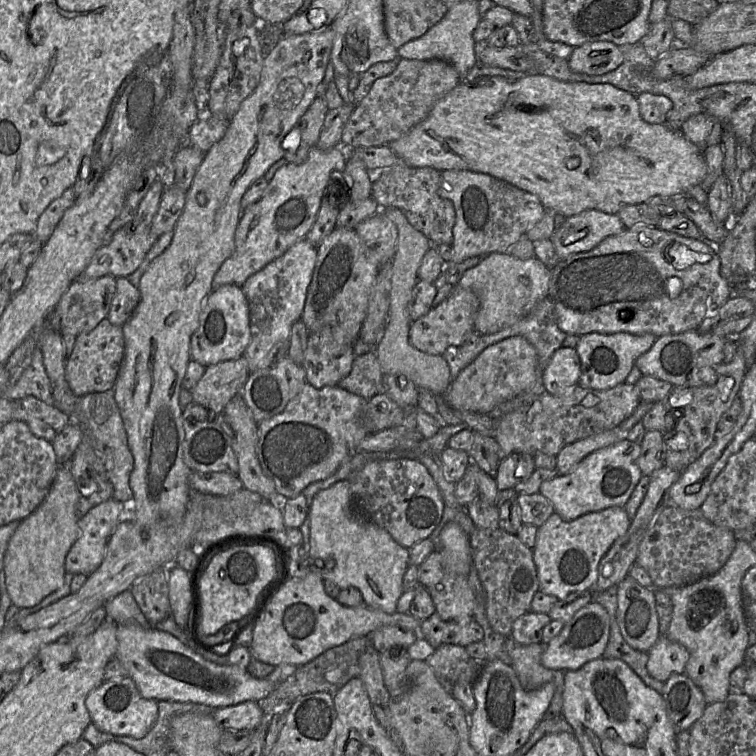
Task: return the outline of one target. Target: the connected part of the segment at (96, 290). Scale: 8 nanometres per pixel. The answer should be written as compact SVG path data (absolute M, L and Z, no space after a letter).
M111 275L75 279L55 308L59 314L60 333L78 336L93 330L105 319L116 293L116 280Z

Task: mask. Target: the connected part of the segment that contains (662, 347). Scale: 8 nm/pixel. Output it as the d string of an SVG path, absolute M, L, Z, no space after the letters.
M698 329L688 330L686 332L679 333L679 334L663 335L656 339L653 346L646 353L642 354L636 359L635 367L637 367L640 370L642 375L652 376L658 380L665 381L671 384L673 388L674 387L689 387L687 383L690 381L690 378L694 378L694 377L696 377L700 381L703 381L706 384L712 384L714 383L714 376L715 376L715 372L713 369L715 369L716 366L723 363L723 348L728 338L733 338L733 337L721 337L712 333L702 333Z

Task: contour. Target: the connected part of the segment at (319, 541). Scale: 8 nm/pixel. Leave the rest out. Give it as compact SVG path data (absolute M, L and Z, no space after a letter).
M349 480L338 481L333 485L331 485L330 487L318 492L312 501L312 505L309 511L309 519L310 519L310 549L308 552L309 571L318 574L323 580L333 581L340 589L348 587L357 588L361 592L364 604L368 607L379 609L387 614L395 613L397 608L397 601L400 598L400 596L404 593L403 577L409 567L409 549L398 544L385 529L376 525L368 518L364 517L358 511L351 491L350 481Z

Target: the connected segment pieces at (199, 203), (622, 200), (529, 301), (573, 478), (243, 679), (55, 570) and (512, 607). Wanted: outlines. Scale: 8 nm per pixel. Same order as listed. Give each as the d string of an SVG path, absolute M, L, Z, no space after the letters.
M331 26L299 35L284 35L265 56L258 85L229 120L223 138L205 154L186 192L185 206L174 227L170 245L151 262L140 280L139 303L122 327L125 350L114 391L134 457L134 468L130 476L130 486L134 493L129 509L130 517L142 527L178 529L184 521L193 490L189 482L192 470L184 460L184 409L180 404L180 391L192 359L191 337L199 327L203 303L212 292L215 274L234 252L235 232L243 213L241 200L251 185L264 177L267 170L285 156L283 138L318 97L318 85L323 81L330 62L333 39Z
M529 74L519 79L500 76L482 77L476 82L460 81L448 94L441 98L429 115L389 146L403 162L411 167L431 167L437 171L469 170L483 173L506 181L513 186L536 195L546 209L554 210L565 218L584 210L596 209L609 214L617 214L625 205L645 203L654 196L686 194L696 185L702 184L706 175L703 152L691 143L679 130L665 124L650 124L640 115L637 96L608 83L589 84L582 81L561 81L555 78Z
M491 253L476 266L466 270L458 285L471 290L480 301L480 307L475 319L475 331L481 335L489 335L516 323L526 316L542 299L548 297L551 269L540 260L533 257L521 260L507 253Z
M623 439L592 452L570 472L543 481L539 493L551 502L554 511L566 521L613 506L624 507L643 475L637 463L639 454L638 443Z
M118 624L118 647L115 654L128 671L140 695L156 701L191 702L214 709L234 706L246 701L258 702L266 698L276 686L293 674L296 666L279 665L266 678L252 677L246 669L235 665L221 665L204 659L168 632L152 626Z
M66 464L58 466L51 489L40 506L20 524L10 538L4 556L6 588L14 606L33 607L64 583L65 559L79 536L76 507L82 495Z
M474 525L469 538L472 563L486 595L487 619L495 632L510 637L514 622L530 610L533 596L539 591L533 551L523 544L516 534L508 533L499 527L483 529Z

